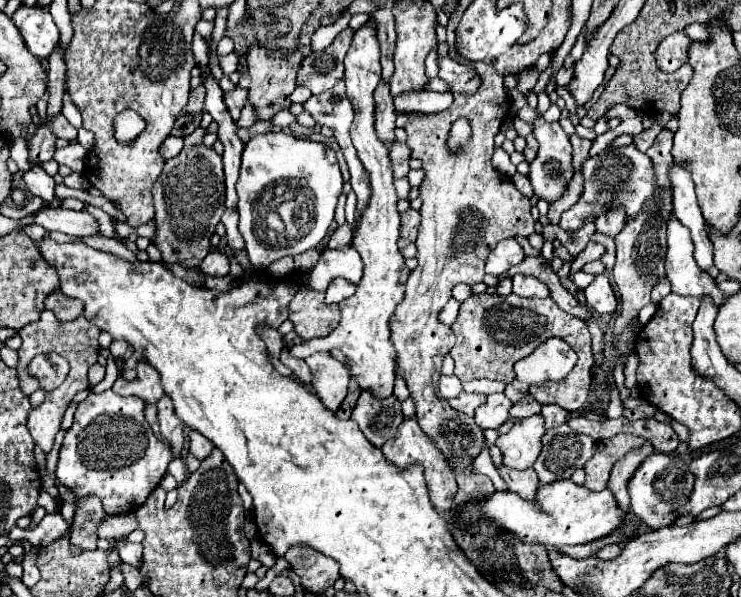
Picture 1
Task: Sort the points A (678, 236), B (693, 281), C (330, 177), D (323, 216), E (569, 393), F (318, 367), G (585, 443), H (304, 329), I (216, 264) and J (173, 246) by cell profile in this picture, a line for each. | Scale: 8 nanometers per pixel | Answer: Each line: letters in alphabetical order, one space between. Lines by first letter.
A B
C D
E
F
G
H
I
J

